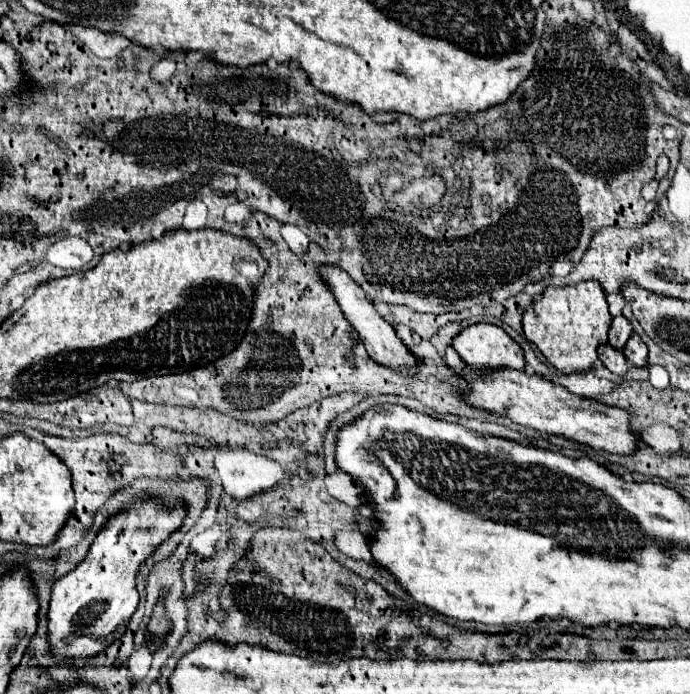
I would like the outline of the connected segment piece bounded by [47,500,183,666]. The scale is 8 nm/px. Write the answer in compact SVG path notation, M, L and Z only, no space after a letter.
M159 500L135 502L127 510L107 522L97 534L85 560L67 576L55 582L47 612L47 642L55 664L89 662L125 632L131 614L137 610L139 594L135 590L135 574L139 564L167 540L169 532L181 526L183 506L173 504L171 510Z

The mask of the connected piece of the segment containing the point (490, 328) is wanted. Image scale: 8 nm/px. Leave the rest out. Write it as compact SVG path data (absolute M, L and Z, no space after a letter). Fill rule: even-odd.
M471 324L453 338L453 348L471 368L523 370L523 350L495 324Z

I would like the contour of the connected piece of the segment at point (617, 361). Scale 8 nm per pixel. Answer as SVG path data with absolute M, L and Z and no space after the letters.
M601 344L601 346L597 348L597 354L599 354L601 364L607 366L613 374L625 376L625 372L627 372L629 366L627 366L627 360L625 360L625 356L623 356L621 350L613 350L613 346Z

